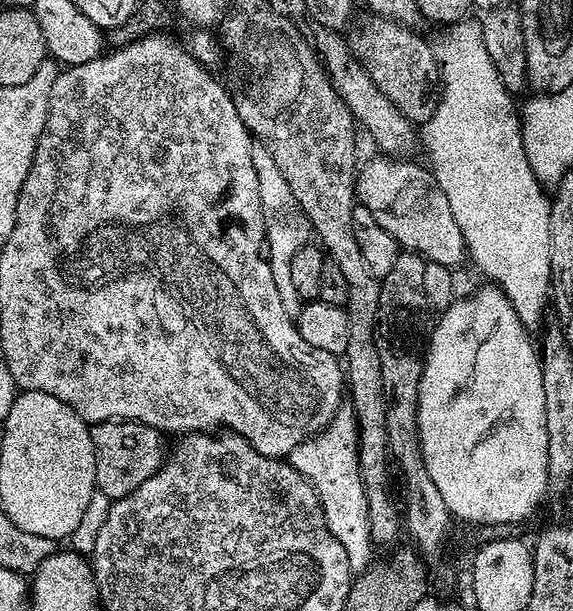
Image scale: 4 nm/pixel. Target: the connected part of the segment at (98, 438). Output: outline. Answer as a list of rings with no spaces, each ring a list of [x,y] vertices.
[[[97,422],[91,426],[91,439],[95,449],[95,485],[98,493],[110,500],[129,496],[149,476],[156,474],[165,461],[165,446],[160,431],[140,422]]]

